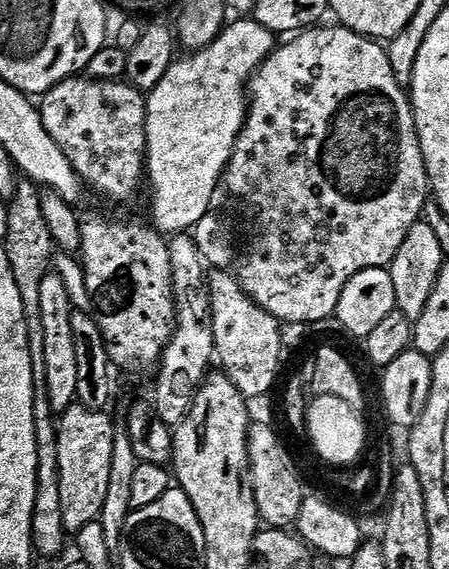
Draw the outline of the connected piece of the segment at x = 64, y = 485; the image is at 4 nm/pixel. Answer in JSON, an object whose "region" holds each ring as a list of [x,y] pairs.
{"region":[[[74,404],[60,415],[57,423],[57,447],[59,448],[59,500],[63,503],[63,524],[66,531],[76,532],[87,524],[98,521],[107,500],[107,487],[111,481],[111,456],[115,453],[118,431],[113,431],[113,422],[104,410],[92,410]]]}

